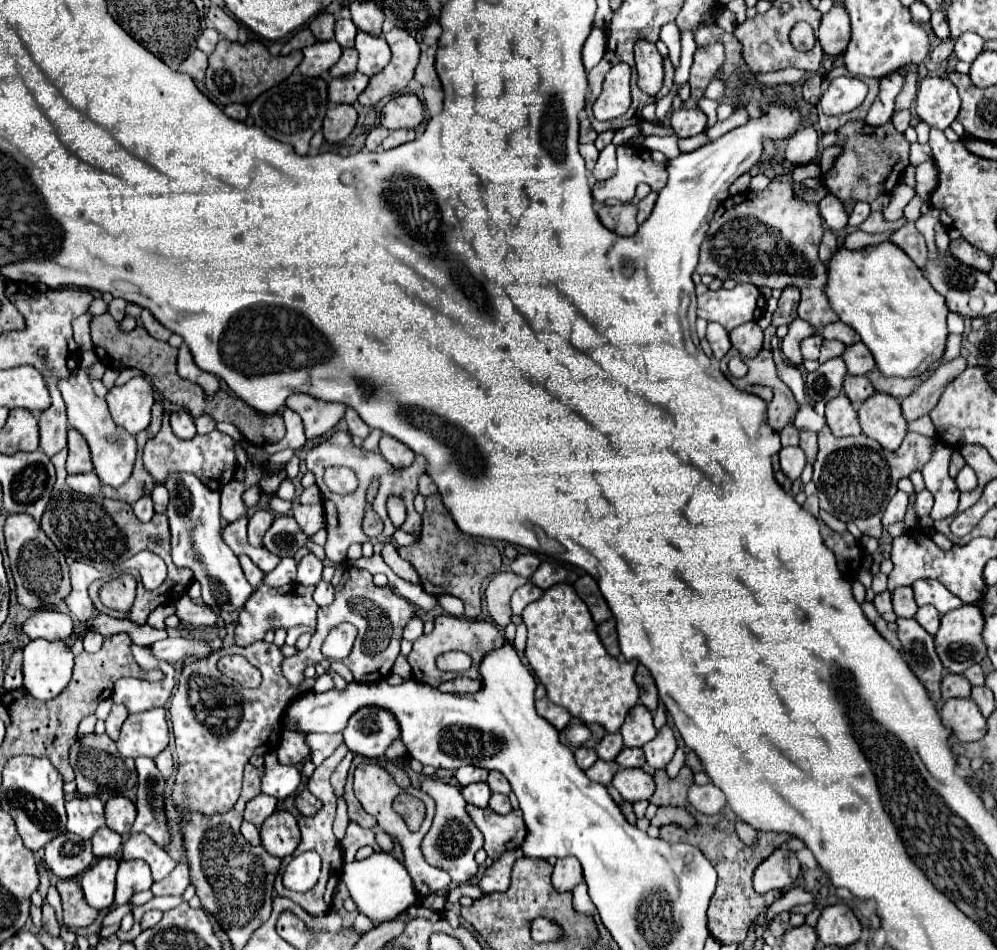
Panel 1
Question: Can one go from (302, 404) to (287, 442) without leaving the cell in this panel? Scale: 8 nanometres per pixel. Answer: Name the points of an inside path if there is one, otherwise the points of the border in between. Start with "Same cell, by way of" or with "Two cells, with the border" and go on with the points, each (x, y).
Two cells, with the border (285, 406), (287, 408), (290, 408), (291, 410), (294, 410), (302, 418), (304, 433), (308, 439)

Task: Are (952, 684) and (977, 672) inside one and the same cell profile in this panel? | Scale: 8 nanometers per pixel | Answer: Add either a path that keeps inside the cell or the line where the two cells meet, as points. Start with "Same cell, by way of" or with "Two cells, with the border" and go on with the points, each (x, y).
Two cells, with the border (963, 675), (965, 675), (965, 678), (967, 678), (967, 680), (971, 682), (972, 687)

